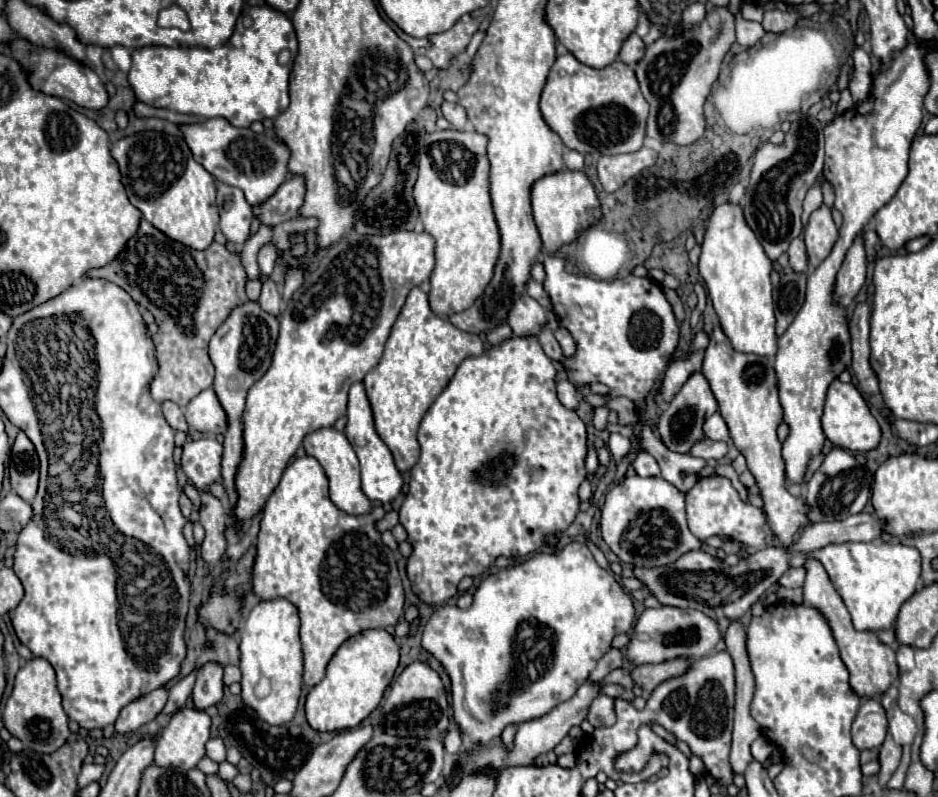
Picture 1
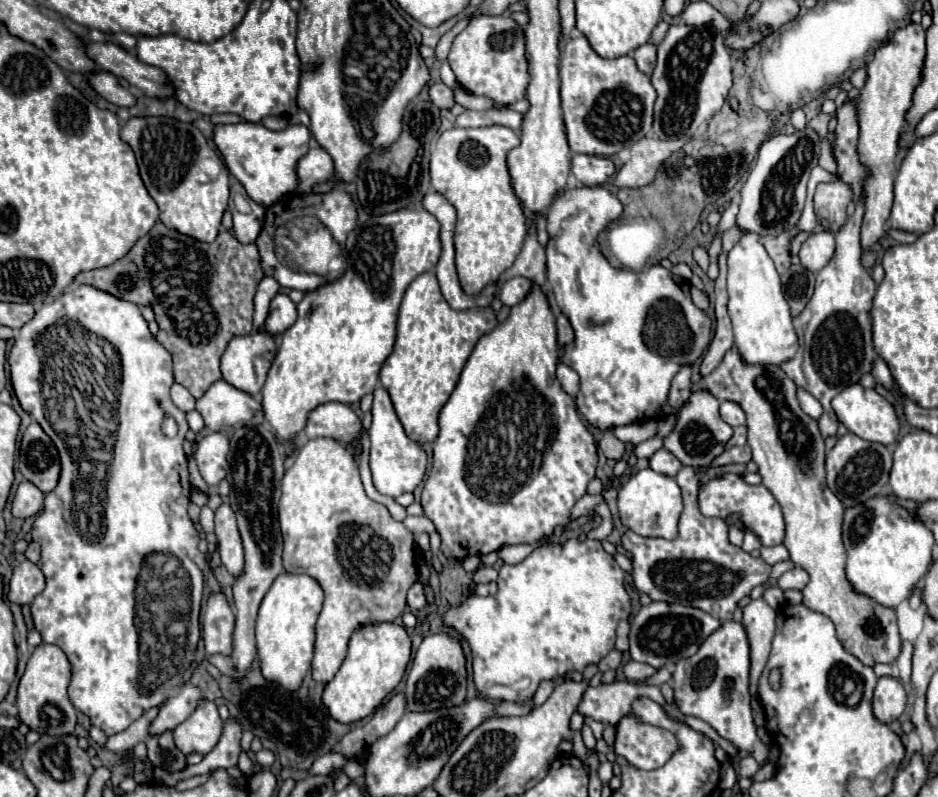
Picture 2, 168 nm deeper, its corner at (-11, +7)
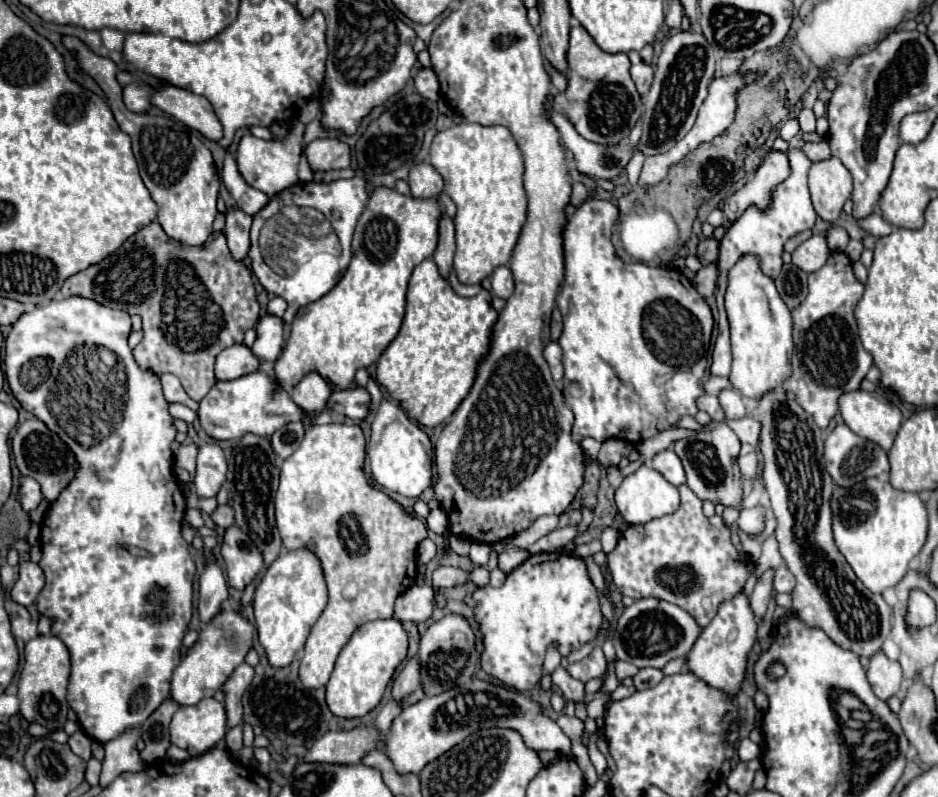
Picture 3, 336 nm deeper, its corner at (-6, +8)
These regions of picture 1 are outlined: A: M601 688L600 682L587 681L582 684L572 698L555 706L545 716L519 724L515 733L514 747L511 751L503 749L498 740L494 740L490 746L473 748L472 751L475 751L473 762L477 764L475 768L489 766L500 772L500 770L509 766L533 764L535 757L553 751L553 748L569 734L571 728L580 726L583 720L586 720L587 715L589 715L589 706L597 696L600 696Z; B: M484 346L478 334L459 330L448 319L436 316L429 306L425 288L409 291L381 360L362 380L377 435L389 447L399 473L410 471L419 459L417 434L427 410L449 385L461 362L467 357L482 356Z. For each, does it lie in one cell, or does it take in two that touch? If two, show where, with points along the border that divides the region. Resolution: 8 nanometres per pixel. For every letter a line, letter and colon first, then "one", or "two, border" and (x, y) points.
A: one
B: one

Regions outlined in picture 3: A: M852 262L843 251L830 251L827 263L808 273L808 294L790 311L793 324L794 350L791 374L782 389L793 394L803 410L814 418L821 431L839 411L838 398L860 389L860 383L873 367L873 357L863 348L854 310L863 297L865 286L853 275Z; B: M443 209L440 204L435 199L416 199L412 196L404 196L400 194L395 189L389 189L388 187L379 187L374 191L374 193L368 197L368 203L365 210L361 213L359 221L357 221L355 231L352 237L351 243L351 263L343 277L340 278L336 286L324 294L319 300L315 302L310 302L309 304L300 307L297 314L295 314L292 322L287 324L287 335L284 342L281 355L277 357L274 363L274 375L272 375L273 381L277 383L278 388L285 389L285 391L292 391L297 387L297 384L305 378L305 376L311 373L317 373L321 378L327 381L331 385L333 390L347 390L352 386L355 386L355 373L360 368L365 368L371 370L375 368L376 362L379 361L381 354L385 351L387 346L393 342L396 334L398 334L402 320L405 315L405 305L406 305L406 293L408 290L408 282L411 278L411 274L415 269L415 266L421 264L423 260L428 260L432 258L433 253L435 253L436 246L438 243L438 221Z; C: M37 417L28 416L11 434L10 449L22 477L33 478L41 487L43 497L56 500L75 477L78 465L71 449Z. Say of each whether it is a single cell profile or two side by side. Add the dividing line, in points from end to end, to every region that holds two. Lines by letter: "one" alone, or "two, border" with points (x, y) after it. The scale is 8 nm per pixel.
A: one
B: one
C: one

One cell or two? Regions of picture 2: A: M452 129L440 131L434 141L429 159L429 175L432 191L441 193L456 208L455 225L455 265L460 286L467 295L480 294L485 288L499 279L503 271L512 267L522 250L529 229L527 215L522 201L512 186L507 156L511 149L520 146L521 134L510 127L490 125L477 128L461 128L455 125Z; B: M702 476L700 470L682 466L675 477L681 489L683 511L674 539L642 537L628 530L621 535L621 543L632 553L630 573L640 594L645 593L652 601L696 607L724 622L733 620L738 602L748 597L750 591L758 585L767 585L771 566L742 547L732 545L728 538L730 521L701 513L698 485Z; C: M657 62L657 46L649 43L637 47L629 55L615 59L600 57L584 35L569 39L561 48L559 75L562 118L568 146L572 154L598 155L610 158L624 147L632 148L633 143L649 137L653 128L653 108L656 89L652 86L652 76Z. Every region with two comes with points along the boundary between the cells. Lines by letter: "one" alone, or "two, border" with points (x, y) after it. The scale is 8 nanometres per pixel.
A: one
B: one
C: two, border (631, 54), (630, 56), (635, 65), (651, 78)

